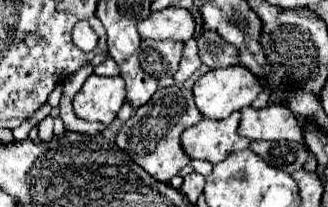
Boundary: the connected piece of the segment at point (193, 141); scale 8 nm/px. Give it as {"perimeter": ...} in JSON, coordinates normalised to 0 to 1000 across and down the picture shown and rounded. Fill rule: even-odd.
{"perimeter":[[[732,541],[683,580],[616,580],[555,638],[549,696],[585,773],[628,773],[640,792],[677,783],[720,725],[756,715],[762,676],[726,647]]]}

